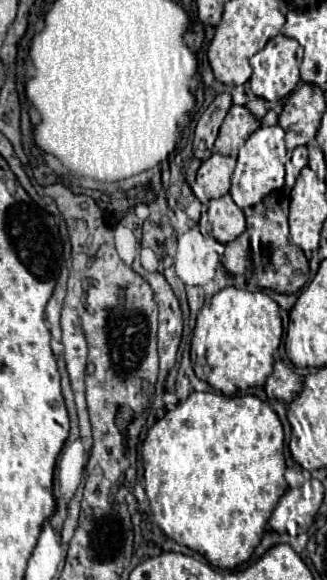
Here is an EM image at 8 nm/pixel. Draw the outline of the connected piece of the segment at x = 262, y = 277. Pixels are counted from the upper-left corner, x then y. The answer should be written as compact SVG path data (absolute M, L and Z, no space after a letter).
M267 195L259 205L245 209L247 217L247 229L243 235L239 235L233 245L225 245L227 253L221 259L225 269L231 275L245 275L247 283L261 287L261 289L273 289L283 295L297 293L309 279L309 261L305 253L291 243L289 239L289 227L287 227L287 211L281 203L281 195Z

